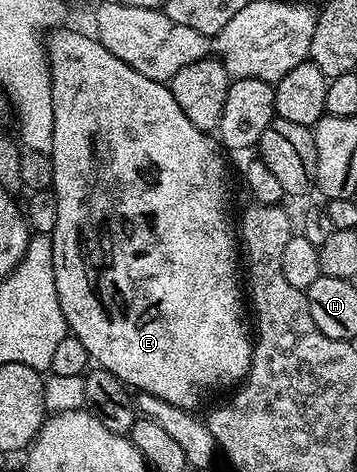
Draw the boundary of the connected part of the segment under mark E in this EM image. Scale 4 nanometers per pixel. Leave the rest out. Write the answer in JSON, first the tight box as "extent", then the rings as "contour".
{"extent":[45,25,254,409],"contour":[[[69,25],[53,28],[45,36],[46,60],[50,62],[50,80],[52,81],[52,113],[54,114],[54,136],[52,137],[52,149],[49,154],[54,161],[54,186],[52,188],[58,199],[58,216],[56,217],[56,229],[52,236],[54,240],[54,280],[56,281],[56,293],[60,297],[60,309],[66,318],[66,326],[78,340],[88,349],[91,360],[99,368],[115,374],[116,377],[135,392],[144,391],[152,393],[152,397],[160,397],[172,405],[185,409],[197,408],[198,387],[230,387],[241,384],[250,371],[250,362],[254,356],[254,344],[252,342],[252,331],[248,326],[248,319],[242,316],[242,303],[244,307],[244,291],[238,288],[238,275],[240,271],[240,247],[236,242],[236,231],[230,228],[230,219],[226,216],[226,163],[222,160],[223,148],[213,134],[196,129],[188,117],[184,117],[184,109],[176,105],[176,97],[172,97],[169,86],[164,83],[152,81],[152,77],[144,77],[144,73],[136,73],[132,65],[124,65],[120,57],[108,53],[104,45],[93,34],[85,35],[82,31],[73,31]]]}

